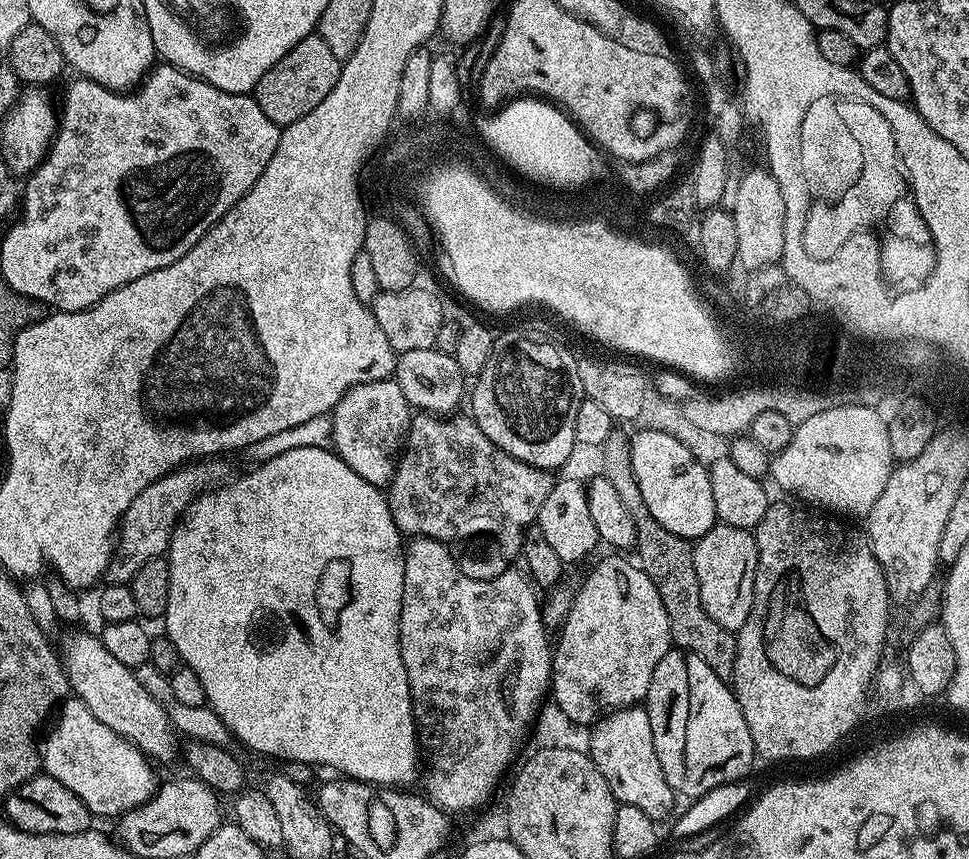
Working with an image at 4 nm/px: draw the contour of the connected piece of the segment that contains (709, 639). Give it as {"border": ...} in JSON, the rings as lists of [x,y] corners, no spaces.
{"border":[[[615,435],[606,438],[606,442],[598,449],[602,475],[610,478],[614,491],[622,506],[626,506],[626,514],[630,514],[636,531],[635,559],[638,566],[654,582],[654,590],[658,590],[658,598],[662,598],[662,606],[666,606],[666,618],[670,618],[670,634],[672,643],[677,649],[693,652],[718,674],[722,681],[731,681],[734,674],[734,658],[736,657],[736,637],[726,631],[714,618],[706,614],[702,606],[702,594],[698,594],[698,574],[694,574],[694,558],[692,544],[683,540],[678,534],[670,534],[642,498],[642,490],[638,490],[638,480],[634,478],[634,468],[630,466],[631,439],[619,440]]]}

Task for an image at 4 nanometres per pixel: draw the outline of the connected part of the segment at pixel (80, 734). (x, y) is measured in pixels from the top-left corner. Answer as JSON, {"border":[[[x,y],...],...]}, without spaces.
{"border":[[[65,699],[55,713],[55,720],[48,741],[42,744],[43,771],[73,792],[91,810],[93,817],[119,818],[130,809],[145,804],[156,793],[158,779],[152,773],[153,765],[148,757],[129,740],[114,734],[110,726],[102,726],[83,702]]]}

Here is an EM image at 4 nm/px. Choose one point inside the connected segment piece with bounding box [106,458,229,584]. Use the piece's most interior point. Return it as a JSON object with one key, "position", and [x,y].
{"position":[146,529]}

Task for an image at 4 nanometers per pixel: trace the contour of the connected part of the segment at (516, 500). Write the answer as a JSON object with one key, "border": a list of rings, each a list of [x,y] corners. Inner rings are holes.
{"border":[[[431,414],[413,415],[412,423],[408,425],[408,434],[404,442],[404,447],[399,460],[396,462],[396,473],[392,475],[392,479],[386,488],[390,514],[400,528],[401,533],[407,534],[409,537],[429,536],[435,540],[440,540],[443,544],[452,546],[455,545],[455,540],[468,540],[471,536],[489,536],[500,547],[502,555],[519,557],[524,547],[526,530],[536,524],[538,514],[542,510],[542,502],[546,502],[546,494],[550,494],[554,483],[553,473],[543,468],[534,468],[518,458],[506,454],[506,450],[494,446],[494,442],[490,442],[490,438],[486,438],[486,434],[482,434],[482,430],[476,425],[475,420],[469,418],[467,415],[464,415],[465,417],[460,415],[452,414],[447,418]]]}

